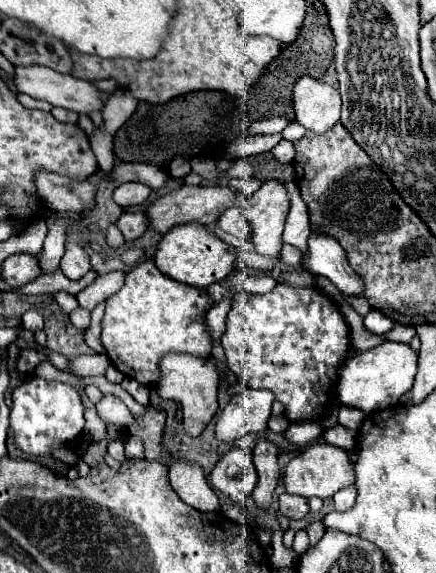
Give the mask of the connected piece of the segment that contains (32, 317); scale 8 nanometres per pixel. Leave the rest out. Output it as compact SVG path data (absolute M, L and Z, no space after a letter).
M31 309L23 315L23 327L29 331L41 331L43 329L43 315L37 309Z

